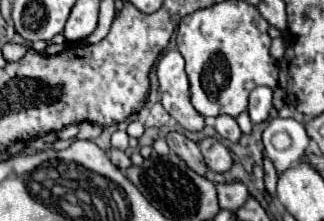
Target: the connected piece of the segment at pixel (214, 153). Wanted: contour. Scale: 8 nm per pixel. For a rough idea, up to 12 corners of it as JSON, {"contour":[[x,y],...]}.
{"contour":[[202,139],[198,147],[208,169],[226,173],[232,157],[216,139]]}

